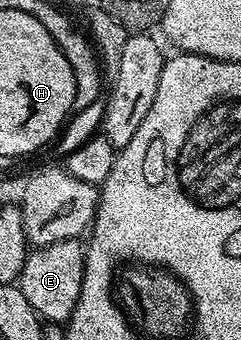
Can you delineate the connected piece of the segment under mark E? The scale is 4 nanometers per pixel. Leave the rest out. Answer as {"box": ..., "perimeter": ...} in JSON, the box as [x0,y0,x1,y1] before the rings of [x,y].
{"box":[17,237,86,322],"perimeter":[[[77,237],[61,239],[61,243],[41,245],[28,252],[17,284],[25,299],[29,299],[29,307],[33,307],[33,311],[37,311],[44,322],[70,321],[73,307],[77,307],[77,299],[81,295],[81,279],[86,258],[84,242]]]}

